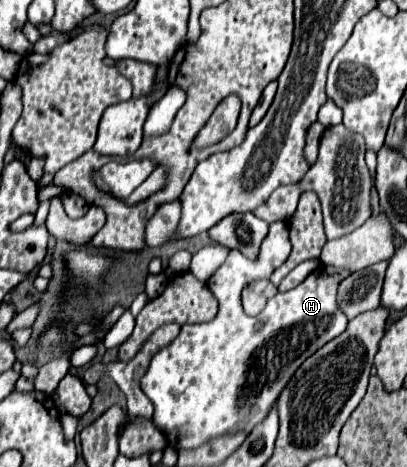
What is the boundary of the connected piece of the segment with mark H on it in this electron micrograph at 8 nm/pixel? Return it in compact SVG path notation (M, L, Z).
M285 222L269 226L257 260L231 250L225 264L207 280L209 290L219 302L217 316L203 324L181 326L179 336L151 358L139 384L155 404L155 426L163 430L167 442L177 450L197 448L223 434L249 432L267 416L289 376L293 376L303 360L345 332L349 320L337 304L337 288L351 272L335 266L317 268L293 290L277 292L257 316L243 312L243 284L247 286L255 278L269 278L287 260L289 252L291 242Z

